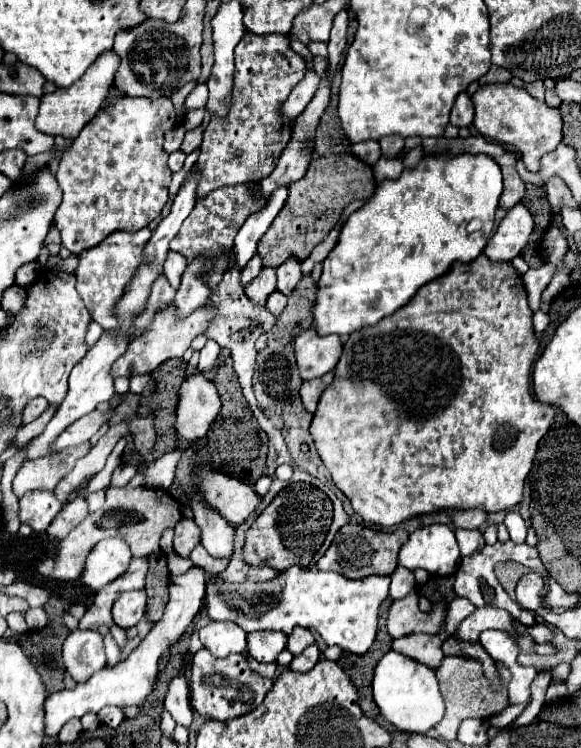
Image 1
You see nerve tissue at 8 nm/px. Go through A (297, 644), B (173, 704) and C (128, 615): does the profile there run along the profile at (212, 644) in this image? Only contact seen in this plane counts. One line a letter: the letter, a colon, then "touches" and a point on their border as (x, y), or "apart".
A: apart
B: apart
C: apart

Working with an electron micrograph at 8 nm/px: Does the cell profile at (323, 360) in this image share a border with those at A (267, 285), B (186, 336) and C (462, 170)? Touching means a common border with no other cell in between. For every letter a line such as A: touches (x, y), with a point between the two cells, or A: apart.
A: apart
B: apart
C: touches (327, 334)

